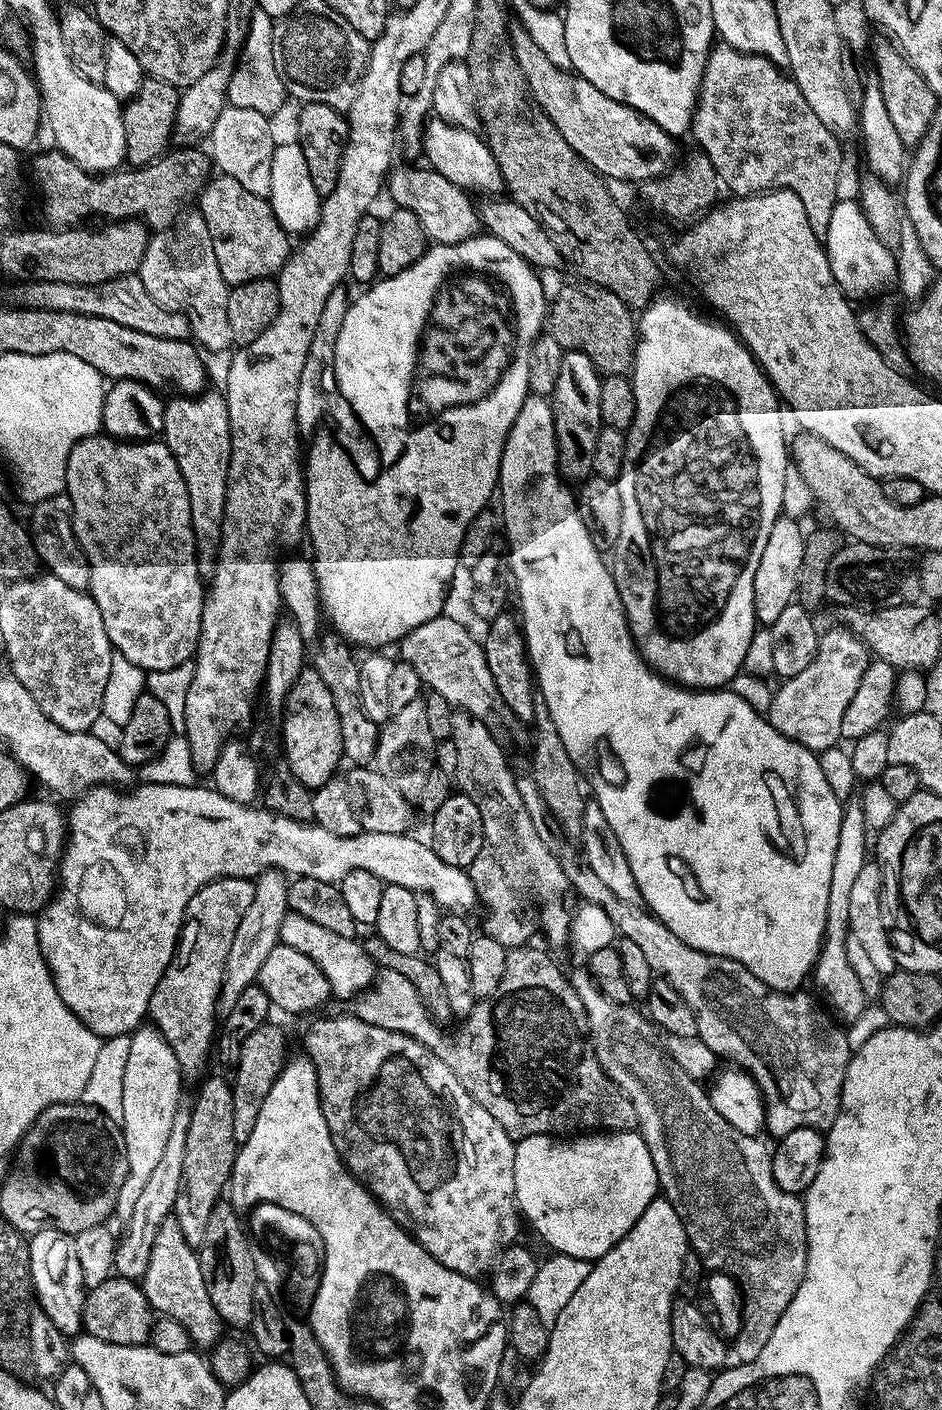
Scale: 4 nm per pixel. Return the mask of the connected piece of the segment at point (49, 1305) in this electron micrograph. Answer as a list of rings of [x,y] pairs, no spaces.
[[[44,1228],[31,1233],[28,1240],[28,1270],[34,1296],[40,1299],[39,1311],[67,1338],[81,1335],[84,1327],[84,1297],[86,1285],[82,1278],[82,1265],[78,1262],[78,1246],[73,1233]]]

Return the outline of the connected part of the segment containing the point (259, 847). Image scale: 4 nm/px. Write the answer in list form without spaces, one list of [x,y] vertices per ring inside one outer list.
[[[141,783],[139,787],[133,787],[131,790],[121,790],[116,786],[90,788],[71,805],[71,808],[73,808],[72,812],[70,808],[70,835],[67,837],[60,858],[58,887],[52,899],[44,905],[35,921],[38,938],[40,939],[40,949],[48,968],[52,972],[51,980],[56,984],[56,995],[62,998],[62,1002],[66,1002],[67,1008],[75,1017],[78,1017],[87,1028],[94,1030],[102,1038],[129,1035],[145,1023],[150,998],[154,994],[166,966],[171,962],[172,955],[176,952],[176,941],[180,939],[180,925],[184,922],[184,911],[190,902],[190,898],[194,898],[194,894],[198,894],[198,890],[202,890],[202,886],[206,886],[212,880],[219,880],[221,876],[234,876],[252,880],[265,869],[276,868],[292,878],[305,876],[306,878],[318,878],[322,882],[336,884],[342,878],[346,878],[346,874],[350,874],[350,870],[370,870],[370,874],[374,874],[385,884],[397,884],[398,886],[406,886],[414,893],[426,892],[430,894],[440,903],[441,909],[464,910],[460,908],[477,907],[476,887],[467,871],[442,862],[442,858],[438,858],[438,854],[434,854],[432,847],[425,841],[423,844],[422,841],[415,840],[412,834],[399,836],[398,834],[382,834],[381,832],[366,832],[363,830],[357,836],[330,834],[330,830],[326,830],[321,824],[280,816],[277,812],[270,812],[263,806],[234,802],[211,786],[196,788],[197,786],[192,784],[174,786],[173,784]]]

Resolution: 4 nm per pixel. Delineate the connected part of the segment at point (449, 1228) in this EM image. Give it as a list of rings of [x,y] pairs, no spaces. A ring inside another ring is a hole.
[[[351,1014],[345,1016],[332,1016],[329,1020],[316,1020],[308,1028],[308,1037],[304,1044],[306,1055],[316,1068],[318,1078],[318,1090],[320,1091],[320,1105],[322,1114],[326,1118],[326,1126],[332,1135],[332,1145],[336,1147],[336,1153],[344,1161],[344,1167],[384,1205],[387,1211],[392,1213],[393,1218],[400,1223],[403,1228],[411,1232],[412,1237],[427,1250],[442,1266],[454,1270],[463,1276],[473,1278],[484,1278],[496,1267],[497,1260],[500,1259],[505,1248],[512,1247],[517,1243],[522,1225],[522,1213],[516,1204],[516,1191],[514,1190],[514,1154],[516,1144],[513,1137],[509,1136],[494,1118],[482,1107],[472,1093],[467,1092],[454,1078],[450,1066],[442,1062],[429,1048],[422,1042],[410,1038],[406,1034],[391,1032],[378,1026],[370,1026],[370,1022],[362,1022],[359,1018]]]

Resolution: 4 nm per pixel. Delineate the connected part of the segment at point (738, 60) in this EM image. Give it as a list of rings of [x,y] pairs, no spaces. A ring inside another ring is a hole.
[[[717,43],[708,55],[700,97],[696,100],[696,112],[692,116],[690,136],[700,143],[697,144],[699,149],[707,153],[723,187],[729,188],[732,194],[737,197],[749,195],[753,191],[752,184],[789,188],[798,194],[798,198],[802,198],[806,206],[808,227],[823,234],[830,226],[830,214],[838,202],[838,170],[846,152],[840,149],[841,141],[836,133],[818,119],[814,110],[810,110],[810,102],[802,98],[802,90],[798,90],[791,75],[781,65],[756,52],[743,52],[729,44]]]

